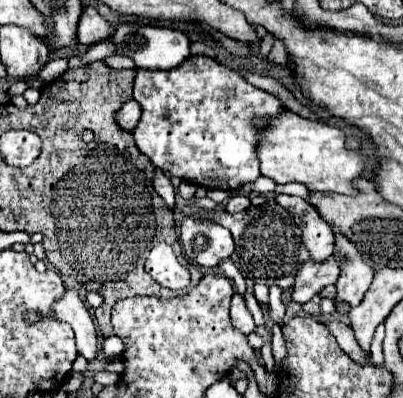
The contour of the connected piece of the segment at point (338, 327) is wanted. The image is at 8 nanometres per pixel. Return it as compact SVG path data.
M338 321L326 323L326 327L328 327L328 331L336 337L340 349L342 349L350 359L358 361L360 365L366 365L366 363L368 363L368 355L366 355L366 351L362 351L362 349L358 347L358 341L354 339L352 327L348 327L348 325L344 325L344 323L338 323Z

